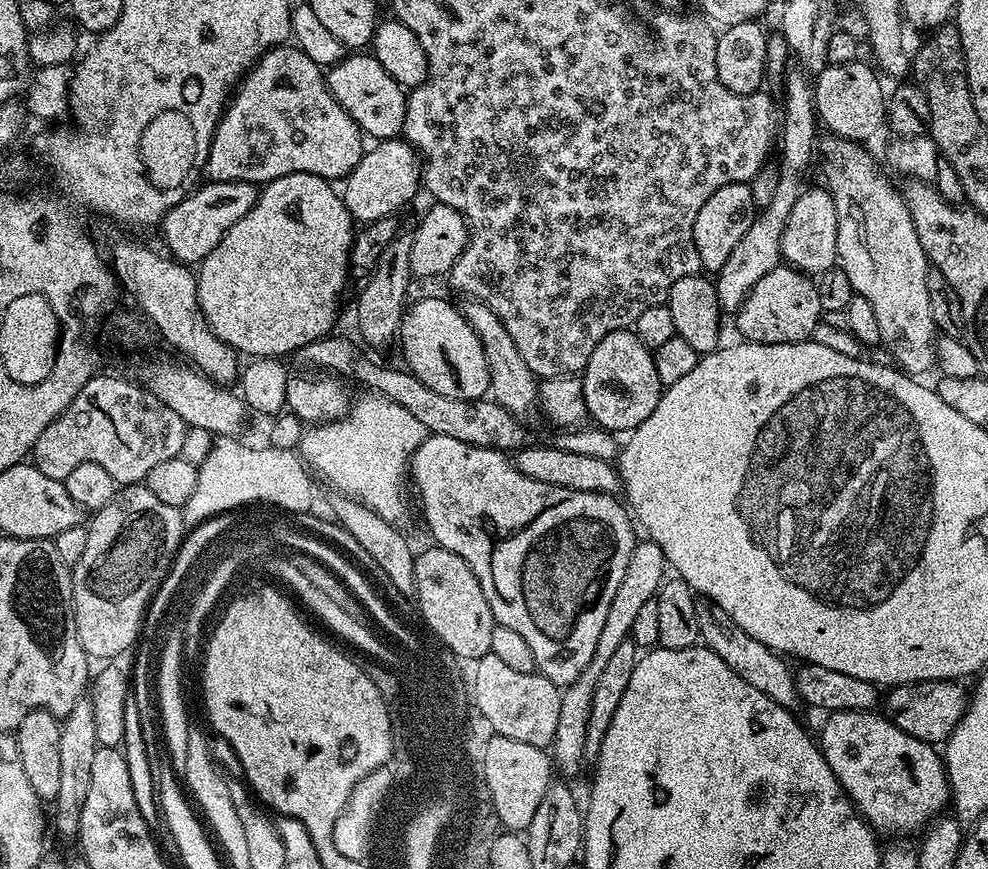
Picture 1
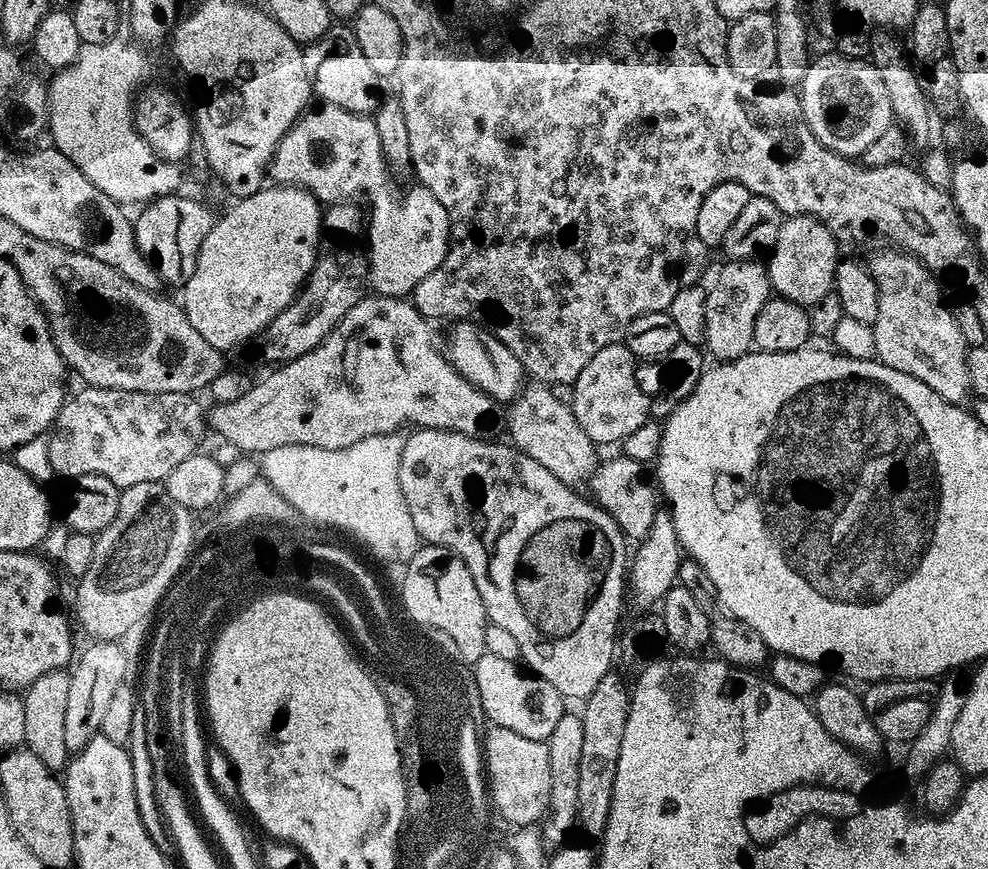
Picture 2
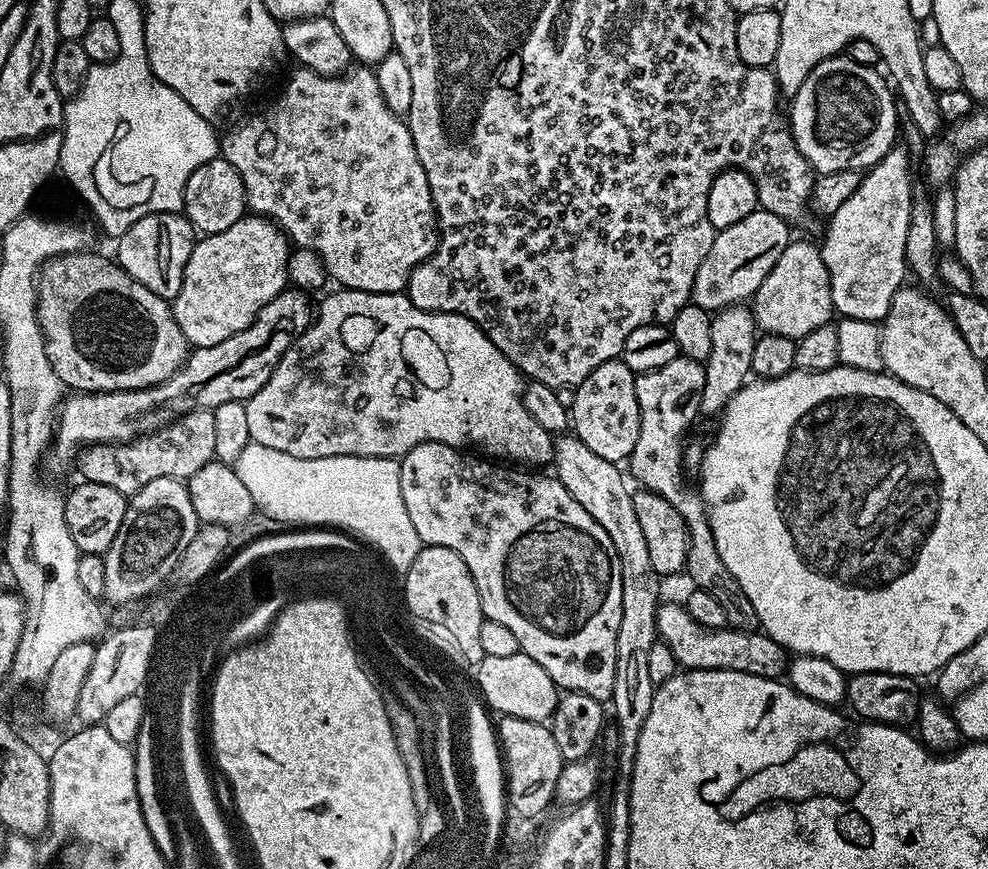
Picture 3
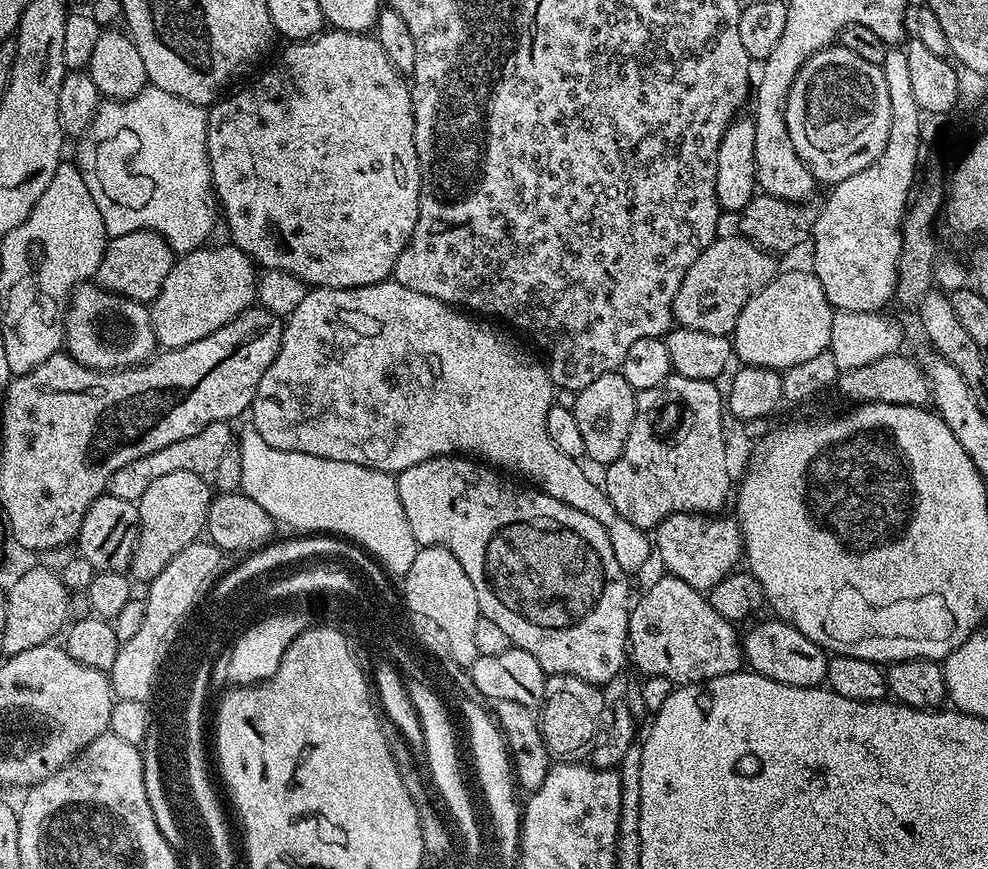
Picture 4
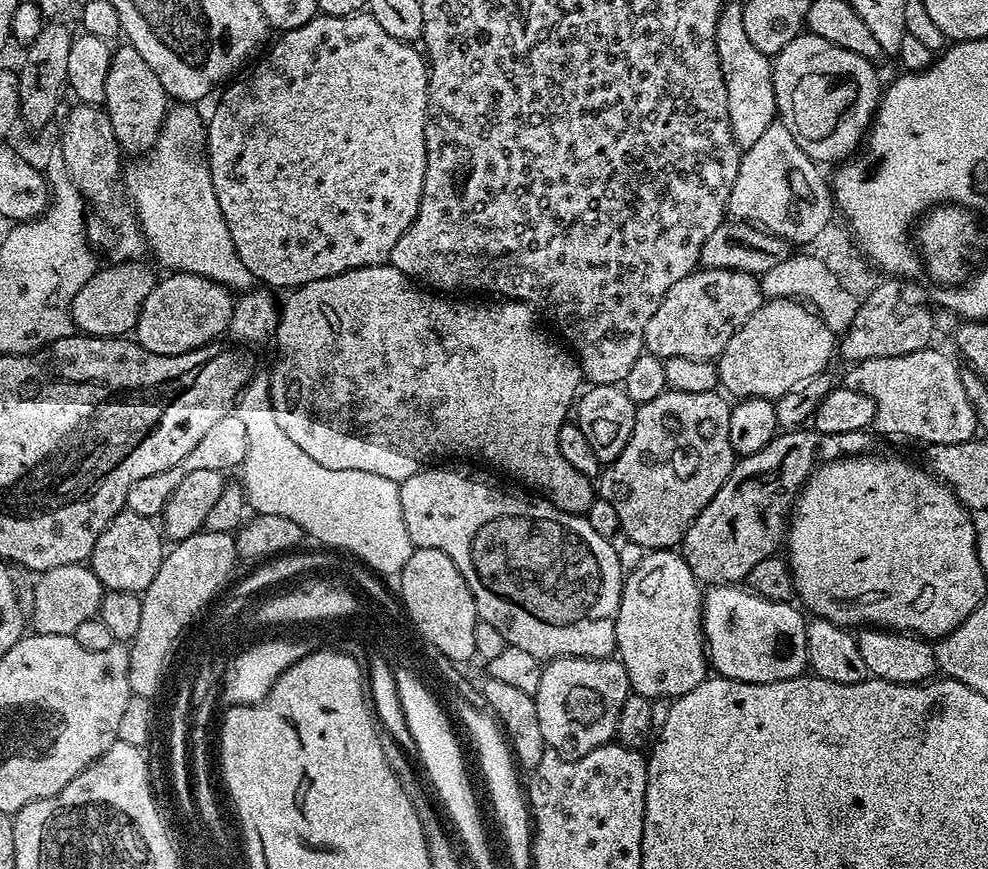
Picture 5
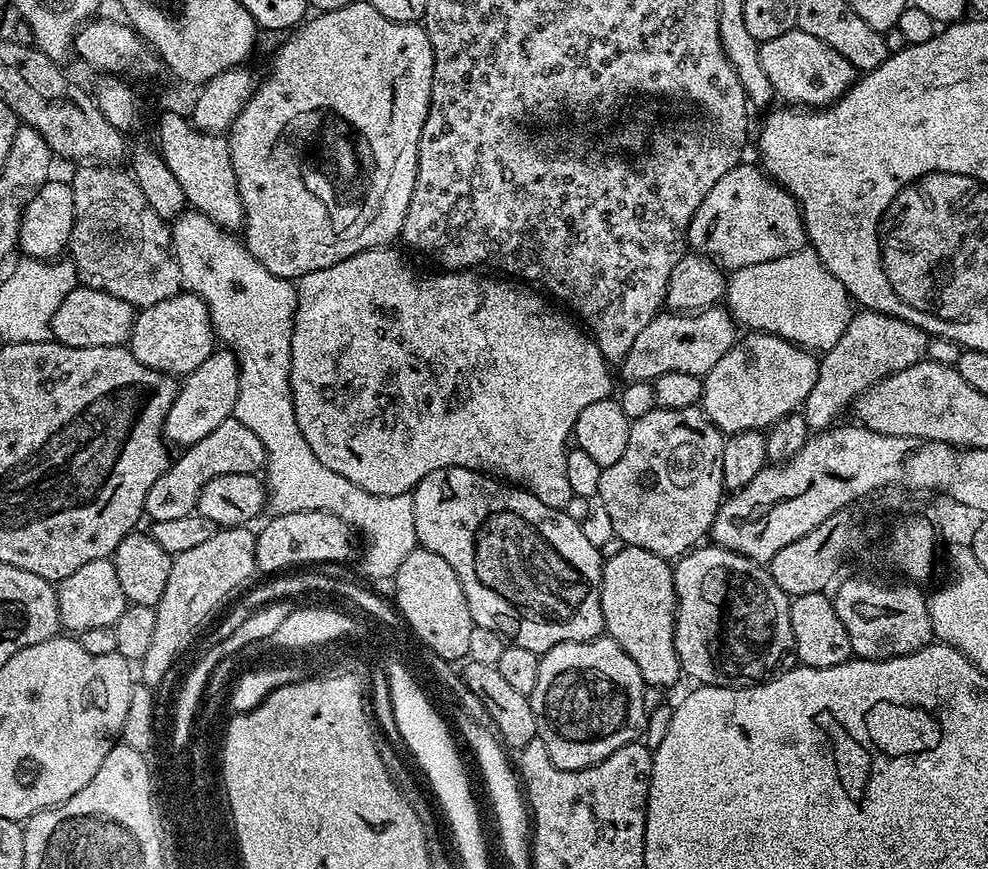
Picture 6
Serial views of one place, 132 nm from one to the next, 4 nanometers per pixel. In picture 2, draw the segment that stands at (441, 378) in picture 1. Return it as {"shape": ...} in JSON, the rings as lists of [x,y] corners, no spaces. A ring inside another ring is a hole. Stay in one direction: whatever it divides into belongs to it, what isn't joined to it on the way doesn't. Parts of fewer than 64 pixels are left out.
{"shape":[[[457,320],[448,332],[449,348],[446,355],[453,366],[464,375],[478,390],[482,390],[493,401],[511,402],[520,395],[526,384],[526,373],[522,362],[502,346],[498,337],[493,336],[487,328],[470,320]]]}

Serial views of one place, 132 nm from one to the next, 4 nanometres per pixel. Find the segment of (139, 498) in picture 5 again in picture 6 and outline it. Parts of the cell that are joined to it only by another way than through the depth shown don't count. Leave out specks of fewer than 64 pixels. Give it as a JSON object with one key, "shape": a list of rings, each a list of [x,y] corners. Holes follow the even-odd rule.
{"shape":[[[235,418],[222,422],[222,426],[210,430],[210,434],[206,434],[206,438],[202,438],[202,442],[187,445],[181,452],[184,453],[177,460],[175,457],[169,463],[167,470],[154,482],[154,486],[150,486],[150,494],[146,494],[144,516],[147,519],[150,518],[149,521],[167,522],[174,518],[186,518],[193,515],[196,512],[200,492],[206,486],[206,482],[218,478],[222,474],[259,473],[265,467],[268,458],[268,451],[262,446],[262,438],[258,438],[258,434],[254,434],[254,430],[250,430],[250,426],[242,426],[242,422],[238,422]]]}

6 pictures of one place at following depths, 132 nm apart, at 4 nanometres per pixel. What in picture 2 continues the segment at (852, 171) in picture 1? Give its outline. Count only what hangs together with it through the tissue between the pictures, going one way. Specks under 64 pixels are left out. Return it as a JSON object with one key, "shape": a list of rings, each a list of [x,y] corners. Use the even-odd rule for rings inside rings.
{"shape":[[[903,250],[888,251],[892,252],[880,252],[866,264],[878,286],[876,355],[886,366],[902,370],[902,374],[910,374],[918,382],[926,382],[946,402],[963,405],[972,392],[970,370],[966,370],[970,345],[962,338],[951,307],[940,301],[941,281],[915,256]]]}

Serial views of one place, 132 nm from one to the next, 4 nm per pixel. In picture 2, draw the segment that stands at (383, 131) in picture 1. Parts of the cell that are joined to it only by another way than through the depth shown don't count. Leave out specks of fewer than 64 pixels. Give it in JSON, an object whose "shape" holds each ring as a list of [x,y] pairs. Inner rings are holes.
{"shape":[[[351,27],[329,28],[321,40],[304,48],[304,61],[306,74],[312,78],[312,91],[317,97],[320,96],[323,103],[361,114],[372,114],[379,107],[382,99],[382,92],[379,92],[381,77],[374,74],[374,69],[366,54],[362,54],[362,46],[358,46],[355,31]]]}

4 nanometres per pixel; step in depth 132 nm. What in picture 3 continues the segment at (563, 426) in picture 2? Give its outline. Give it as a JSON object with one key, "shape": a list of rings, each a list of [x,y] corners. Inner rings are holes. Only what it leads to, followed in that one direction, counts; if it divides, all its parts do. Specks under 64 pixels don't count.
{"shape":[[[564,434],[554,444],[555,479],[566,486],[568,493],[610,534],[614,550],[620,559],[622,570],[622,622],[618,622],[618,642],[614,662],[614,690],[610,701],[610,716],[616,719],[616,732],[620,735],[620,749],[616,760],[624,778],[631,777],[636,761],[638,734],[650,714],[650,702],[654,686],[650,682],[650,646],[657,643],[656,611],[662,603],[660,584],[662,578],[650,563],[650,550],[646,550],[646,537],[638,526],[638,514],[634,514],[632,492],[619,472],[617,465],[606,458],[598,458],[590,446],[586,446],[575,434]]]}

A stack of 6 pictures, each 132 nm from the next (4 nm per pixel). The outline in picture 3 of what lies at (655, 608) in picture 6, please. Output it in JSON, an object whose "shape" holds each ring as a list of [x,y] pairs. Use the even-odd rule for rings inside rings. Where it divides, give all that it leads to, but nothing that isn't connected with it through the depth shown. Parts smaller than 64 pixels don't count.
{"shape":[[[661,603],[659,610],[656,611],[656,634],[659,643],[665,644],[668,647],[677,665],[684,670],[689,668],[697,668],[698,670],[738,670],[742,674],[765,676],[771,680],[781,679],[788,670],[789,653],[781,644],[774,642],[774,638],[765,636],[763,631],[760,630],[755,632],[740,632],[737,628],[727,626],[722,628],[704,628],[690,618],[688,609],[683,603]]]}

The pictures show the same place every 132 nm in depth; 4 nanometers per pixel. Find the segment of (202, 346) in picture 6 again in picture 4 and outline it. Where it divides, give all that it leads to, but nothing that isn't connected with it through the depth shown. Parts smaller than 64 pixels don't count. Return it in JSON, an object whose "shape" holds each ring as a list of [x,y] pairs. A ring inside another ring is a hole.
{"shape":[[[225,242],[221,248],[205,246],[183,253],[173,263],[166,282],[155,300],[151,301],[153,332],[161,349],[190,346],[206,334],[214,334],[226,322],[253,307],[256,300],[257,269],[241,248]]]}

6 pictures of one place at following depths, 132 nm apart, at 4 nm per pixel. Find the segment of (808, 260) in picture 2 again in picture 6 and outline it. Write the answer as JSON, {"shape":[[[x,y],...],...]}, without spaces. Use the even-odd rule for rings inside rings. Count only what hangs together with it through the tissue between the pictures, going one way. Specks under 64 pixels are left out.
{"shape":[[[749,331],[744,335],[702,377],[704,413],[725,434],[771,428],[774,422],[789,416],[806,402],[820,373],[819,359],[809,349],[799,348],[769,332]]]}

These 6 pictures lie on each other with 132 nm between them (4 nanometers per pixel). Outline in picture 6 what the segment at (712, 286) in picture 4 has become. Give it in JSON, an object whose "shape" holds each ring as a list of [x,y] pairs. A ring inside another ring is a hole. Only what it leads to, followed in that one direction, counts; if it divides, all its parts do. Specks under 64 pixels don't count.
{"shape":[[[724,306],[703,308],[700,312],[685,314],[671,310],[661,311],[650,322],[638,338],[634,338],[634,346],[619,361],[618,368],[625,381],[657,380],[662,374],[681,372],[704,377],[712,367],[730,350],[738,339],[738,325],[732,319],[732,313]]]}

